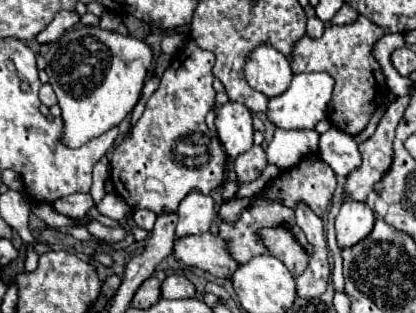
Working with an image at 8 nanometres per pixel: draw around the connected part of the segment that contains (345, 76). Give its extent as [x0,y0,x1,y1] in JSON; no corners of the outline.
[290,17,386,135]

